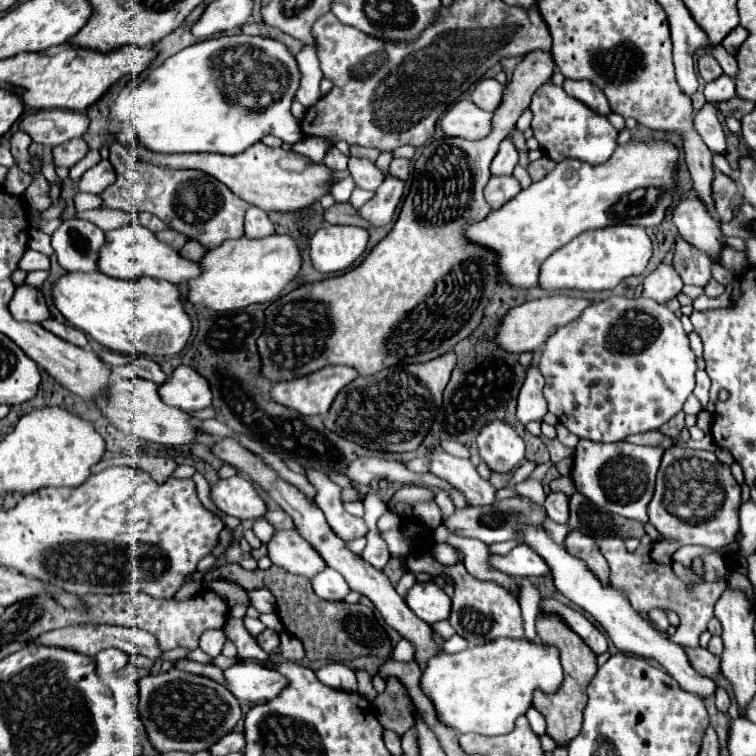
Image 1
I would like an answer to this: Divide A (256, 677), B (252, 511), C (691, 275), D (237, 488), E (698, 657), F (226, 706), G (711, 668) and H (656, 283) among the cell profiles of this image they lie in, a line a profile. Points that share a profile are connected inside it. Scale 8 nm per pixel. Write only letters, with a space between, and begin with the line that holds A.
A
B D
C
E G
F
H

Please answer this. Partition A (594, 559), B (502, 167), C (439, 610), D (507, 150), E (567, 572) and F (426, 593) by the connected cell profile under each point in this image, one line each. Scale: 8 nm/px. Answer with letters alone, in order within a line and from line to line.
A
B D
C F
E

